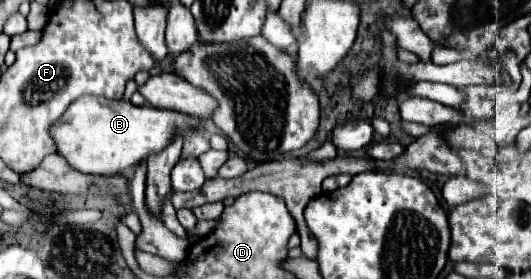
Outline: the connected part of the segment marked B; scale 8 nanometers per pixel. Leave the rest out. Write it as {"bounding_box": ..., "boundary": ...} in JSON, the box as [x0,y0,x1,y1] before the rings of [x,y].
{"bounding_box":[50,97,204,175],"boundary":[[[80,97],[78,101],[74,101],[74,105],[70,105],[70,109],[66,109],[66,113],[62,115],[62,121],[58,121],[58,125],[54,125],[50,133],[54,133],[58,153],[62,153],[66,161],[74,165],[74,169],[82,173],[90,173],[90,175],[118,175],[128,169],[134,169],[140,163],[146,163],[150,155],[164,151],[176,137],[184,139],[188,131],[194,131],[200,127],[204,127],[202,121],[186,113],[156,109],[152,105],[136,107],[130,101],[122,101],[122,99],[106,101],[104,97]]]}

